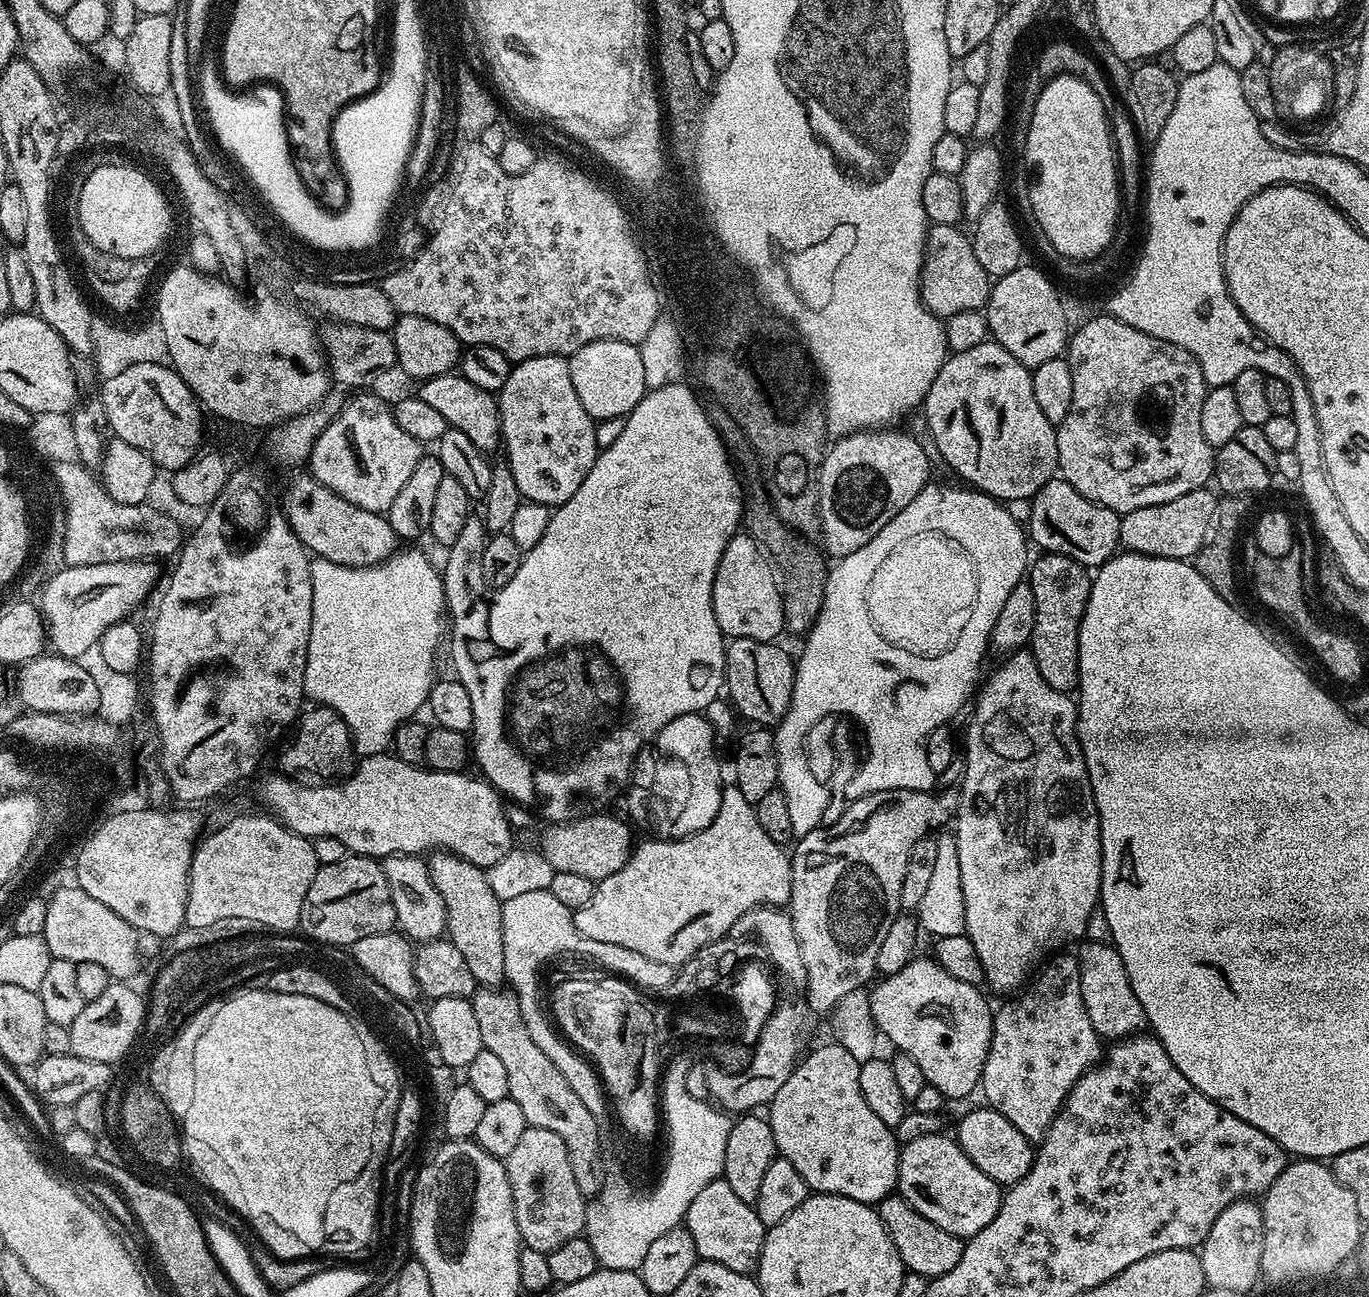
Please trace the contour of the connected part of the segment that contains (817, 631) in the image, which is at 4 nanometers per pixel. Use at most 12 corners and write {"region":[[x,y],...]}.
{"region":[[929,482],[829,567],[775,725],[794,837],[833,803],[816,716],[852,801],[933,791],[1030,568],[1011,507]]}

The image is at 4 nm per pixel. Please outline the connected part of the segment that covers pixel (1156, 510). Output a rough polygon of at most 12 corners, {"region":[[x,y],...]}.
{"region":[[1207,487],[1120,518],[1120,548],[1191,561],[1218,496]]}

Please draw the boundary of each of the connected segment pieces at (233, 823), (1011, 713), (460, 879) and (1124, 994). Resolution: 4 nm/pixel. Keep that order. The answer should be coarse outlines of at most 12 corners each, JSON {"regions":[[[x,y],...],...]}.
{"regions":[[[244,812],[195,845],[189,929],[299,929],[312,840]],[[1010,652],[962,740],[965,933],[1025,987],[1100,903],[1077,701]],[[461,856],[427,861],[447,939],[477,985],[505,983],[502,901]],[[1108,942],[1078,952],[1082,1002],[1097,1036],[1146,1024],[1126,966]]]}

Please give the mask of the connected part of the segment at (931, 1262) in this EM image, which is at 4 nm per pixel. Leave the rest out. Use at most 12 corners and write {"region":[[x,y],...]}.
{"region":[[899,1194],[878,1211],[907,1271],[935,1278],[965,1241]]}

